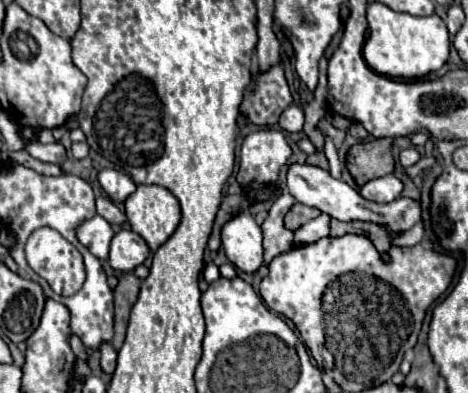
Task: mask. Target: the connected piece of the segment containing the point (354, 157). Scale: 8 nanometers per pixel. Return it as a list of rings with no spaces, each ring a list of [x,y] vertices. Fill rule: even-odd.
[[[377,138],[349,148],[345,158],[345,168],[349,170],[357,186],[363,186],[373,178],[393,172],[391,142],[393,140],[389,138]]]

